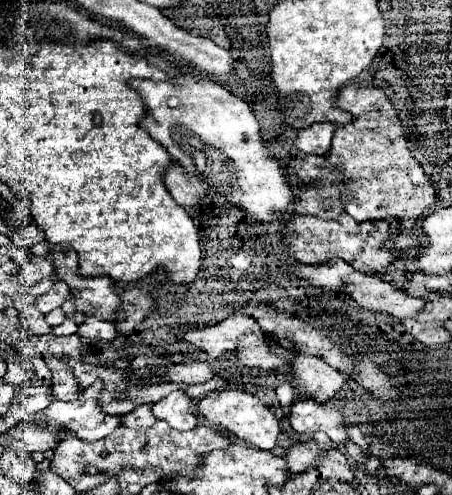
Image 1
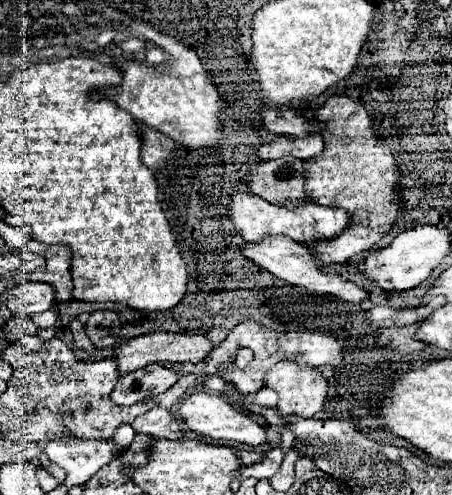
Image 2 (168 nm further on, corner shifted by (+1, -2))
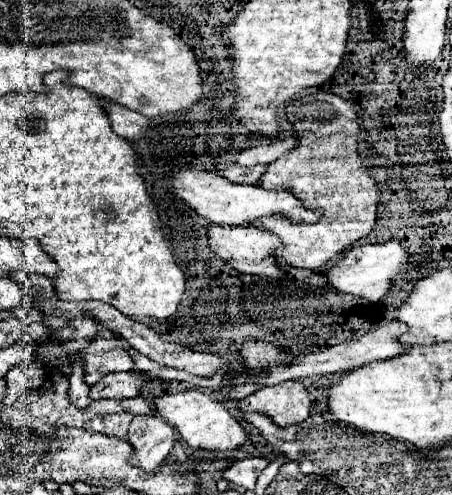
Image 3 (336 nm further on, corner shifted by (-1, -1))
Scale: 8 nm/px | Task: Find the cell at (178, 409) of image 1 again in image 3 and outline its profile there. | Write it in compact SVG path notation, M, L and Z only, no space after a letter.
M136 415L128 429L128 441L136 451L132 463L146 471L156 471L156 467L170 453L176 435L174 435L174 427L162 421L160 417Z

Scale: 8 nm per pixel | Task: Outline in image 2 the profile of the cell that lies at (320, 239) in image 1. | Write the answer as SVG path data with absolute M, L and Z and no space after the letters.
M234 192L230 196L230 206L228 206L228 216L234 226L234 230L244 238L244 240L260 240L266 234L282 234L292 238L298 244L308 244L312 246L316 238L334 238L338 236L346 224L350 222L348 212L340 208L330 208L330 206L320 206L320 204L302 204L296 208L288 206L278 206L272 202L266 202L264 198L250 194L250 192Z

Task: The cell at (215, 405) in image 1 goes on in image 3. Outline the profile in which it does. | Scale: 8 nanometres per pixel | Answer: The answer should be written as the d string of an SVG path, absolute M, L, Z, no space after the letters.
M192 389L176 395L162 395L156 399L156 407L160 415L170 423L176 425L182 439L192 449L214 449L214 451L226 451L236 449L248 441L248 433L244 427L228 413L226 405L222 401L210 399L206 393Z

